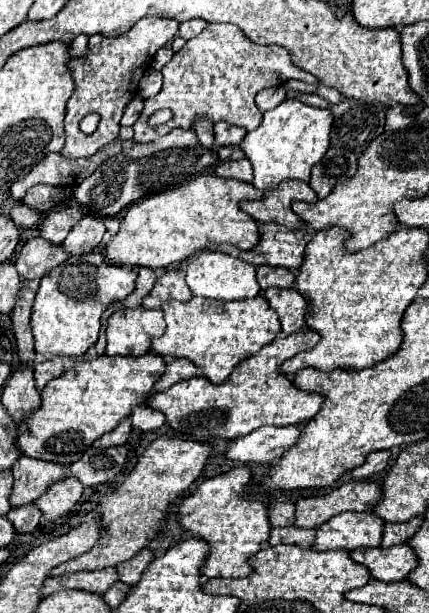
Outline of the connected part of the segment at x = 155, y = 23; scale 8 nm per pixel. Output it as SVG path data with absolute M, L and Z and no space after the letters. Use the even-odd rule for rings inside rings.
M147 16L137 21L137 25L133 25L131 31L119 37L93 35L89 39L87 53L67 63L75 81L75 89L73 89L71 99L67 101L67 115L65 115L67 141L65 141L65 147L61 149L61 155L69 159L89 157L97 153L103 145L119 137L119 129L121 129L119 121L123 117L125 105L129 105L129 101L135 97L137 83L143 77L145 69L151 65L155 51L161 49L167 41L171 41L177 35L177 29L179 29L179 23L173 19ZM87 113L101 115L99 129L93 135L85 135L79 131L79 121Z

